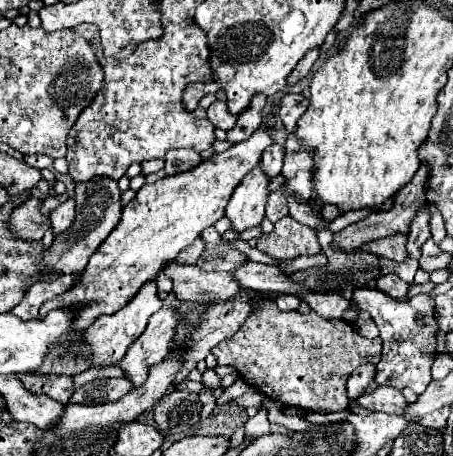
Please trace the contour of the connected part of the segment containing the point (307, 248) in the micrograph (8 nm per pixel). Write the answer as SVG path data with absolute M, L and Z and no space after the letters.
M293 217L279 219L269 235L251 239L249 245L275 259L293 259L297 255L321 253L317 233L311 227L297 223Z

